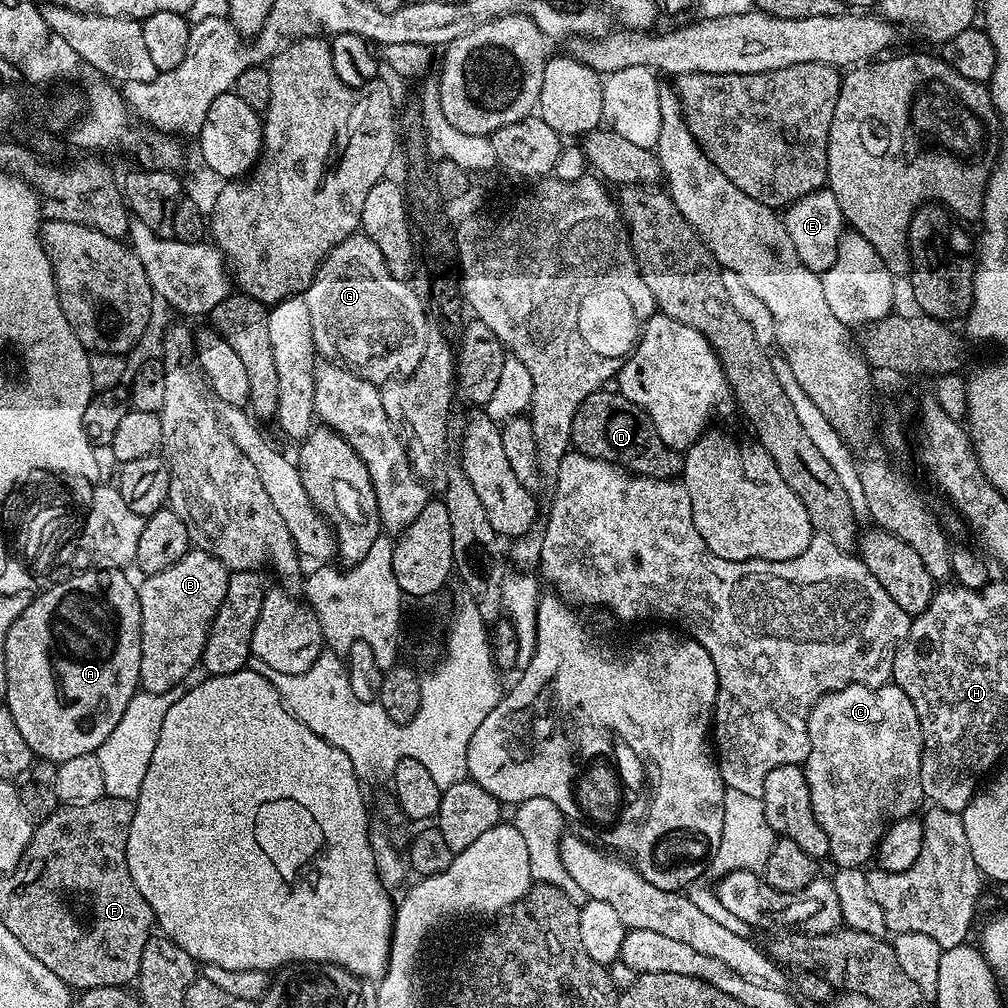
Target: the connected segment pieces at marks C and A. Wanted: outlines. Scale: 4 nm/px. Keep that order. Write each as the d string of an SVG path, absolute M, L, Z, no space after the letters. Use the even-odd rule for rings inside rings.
M895 682L880 688L867 688L865 684L847 684L821 696L808 715L810 754L803 762L806 782L810 786L810 806L818 826L830 838L828 856L836 868L859 868L875 857L876 848L887 825L913 815L919 804L925 803L922 790L922 726L914 702Z
M96 568L95 570L89 570L87 572L77 572L75 576L70 576L68 579L58 582L52 585L50 588L43 589L33 600L29 599L24 605L22 614L18 614L18 618L14 618L14 622L10 626L10 630L6 634L6 694L2 697L3 703L10 710L10 714L14 714L14 723L18 725L19 732L22 733L22 738L26 738L26 742L30 746L33 757L50 760L55 765L60 765L62 762L66 762L70 758L78 758L81 754L90 754L91 752L97 752L99 747L109 738L110 732L114 730L118 722L122 719L123 711L126 710L126 706L129 706L130 700L134 698L138 689L140 688L140 667L142 666L142 646L140 645L140 594L135 583L131 584L128 581L127 571L118 568Z

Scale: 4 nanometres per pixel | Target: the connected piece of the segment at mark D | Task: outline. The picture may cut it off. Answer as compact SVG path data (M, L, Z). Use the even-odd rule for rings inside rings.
M601 390L590 394L587 401L578 406L572 423L571 447L590 458L598 458L619 467L627 468L629 472L635 472L637 476L652 476L656 480L679 477L682 472L681 453L664 445L662 438L658 438L658 430L654 430L654 422L650 422L648 415L637 404L620 395L619 391L608 391Z

